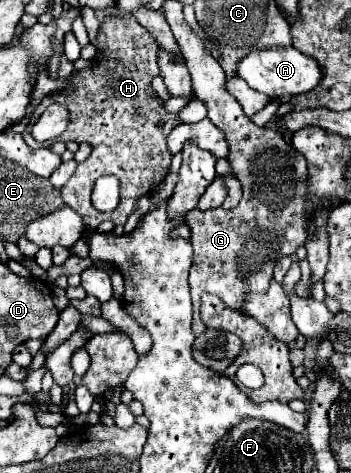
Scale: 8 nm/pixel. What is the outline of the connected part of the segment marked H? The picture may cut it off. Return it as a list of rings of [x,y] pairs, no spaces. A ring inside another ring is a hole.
[[[108,16],[100,24],[96,50],[94,64],[74,72],[68,86],[54,96],[54,102],[66,104],[70,110],[70,124],[60,140],[88,142],[94,146],[90,158],[78,164],[72,180],[62,186],[62,200],[84,218],[86,228],[96,228],[104,220],[122,226],[126,224],[128,216],[136,210],[138,198],[152,194],[170,172],[172,154],[166,146],[166,136],[172,126],[182,124],[178,114],[164,108],[164,100],[158,98],[150,84],[152,78],[158,76],[158,46],[144,26],[134,18]],[[160,120],[164,122],[164,128],[158,128]],[[108,174],[120,180],[120,204],[112,212],[98,212],[90,202],[90,194],[94,182]]]

